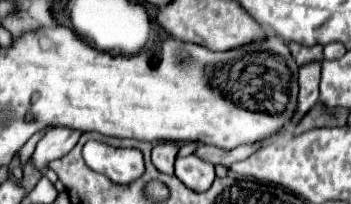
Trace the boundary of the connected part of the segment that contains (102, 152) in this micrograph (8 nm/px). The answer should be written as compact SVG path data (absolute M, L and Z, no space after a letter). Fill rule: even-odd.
M88 141L82 153L90 169L106 175L116 183L132 183L144 173L144 159L140 149L112 147L108 143Z

